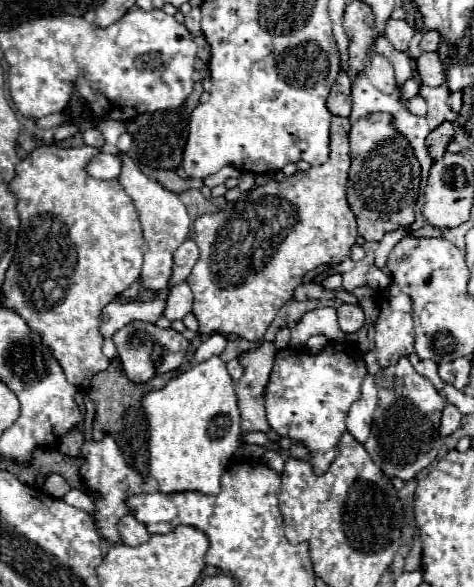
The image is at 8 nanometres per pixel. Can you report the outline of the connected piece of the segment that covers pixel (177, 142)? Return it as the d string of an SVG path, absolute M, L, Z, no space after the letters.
M197 81L191 97L187 97L187 101L179 109L145 113L145 115L133 117L127 123L127 133L133 137L133 153L141 163L153 169L175 169L181 165L181 157L183 157L181 153L185 149L187 129L189 129L189 117L191 117L191 111L197 107L201 93L203 93L203 87L201 87L201 81Z

